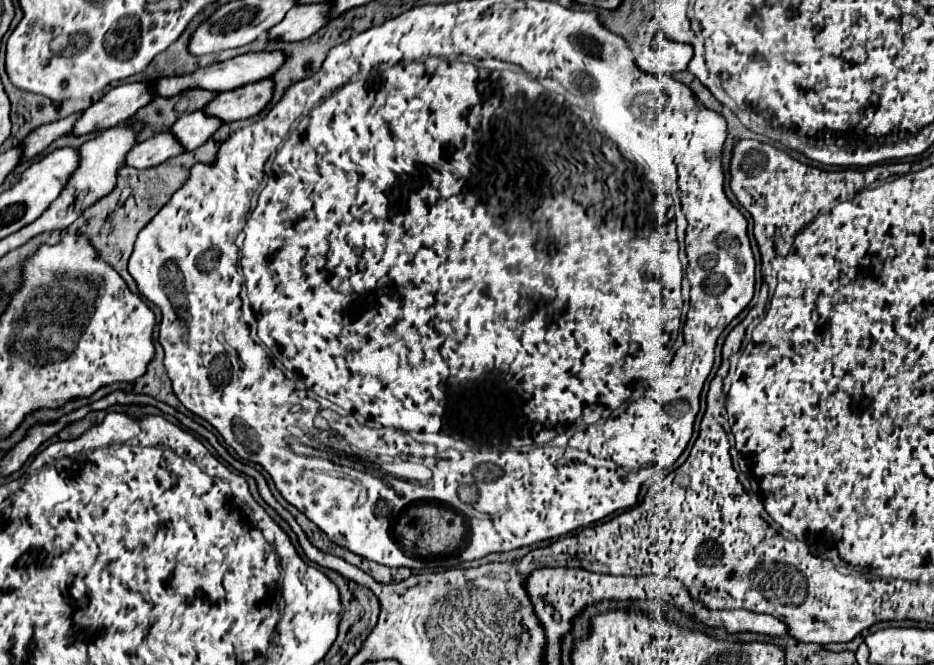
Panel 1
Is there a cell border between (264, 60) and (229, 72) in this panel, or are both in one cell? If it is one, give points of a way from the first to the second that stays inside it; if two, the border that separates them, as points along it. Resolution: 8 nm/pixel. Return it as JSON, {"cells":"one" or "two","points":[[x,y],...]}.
{"cells":"one","points":[[246,70]]}

